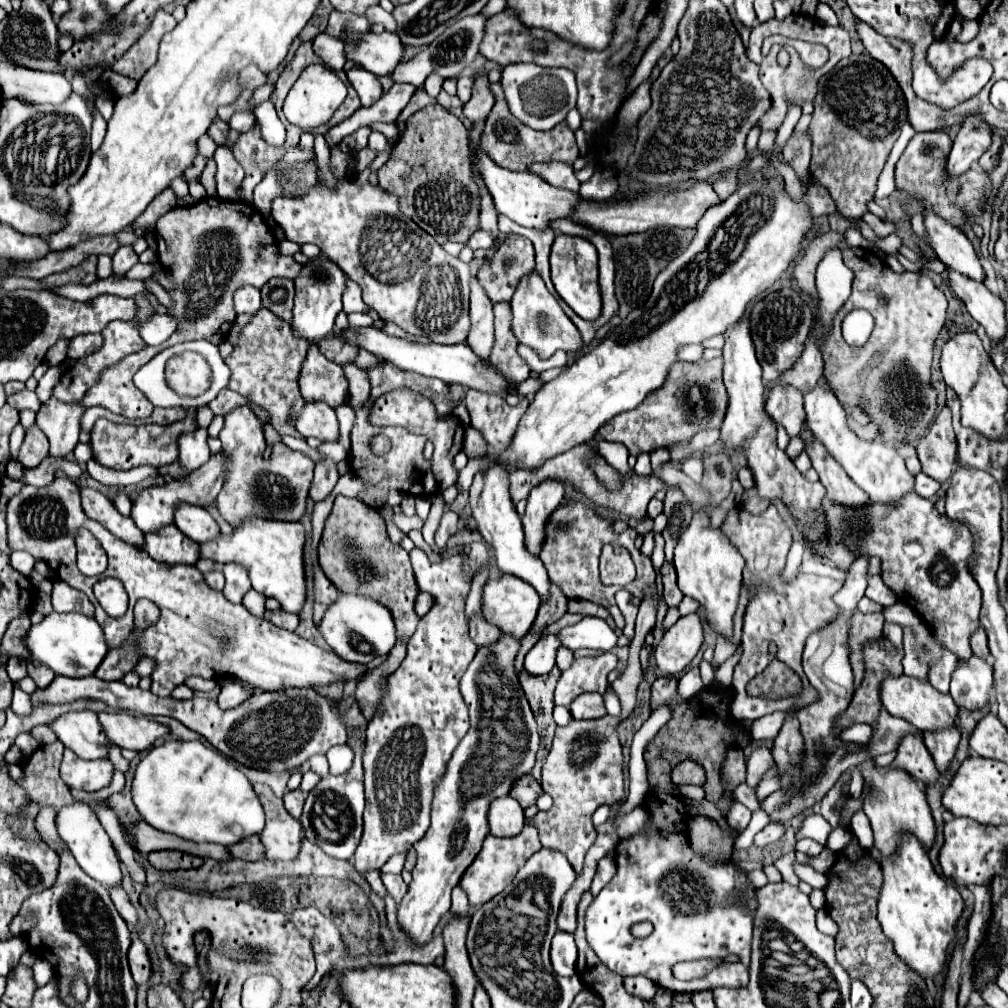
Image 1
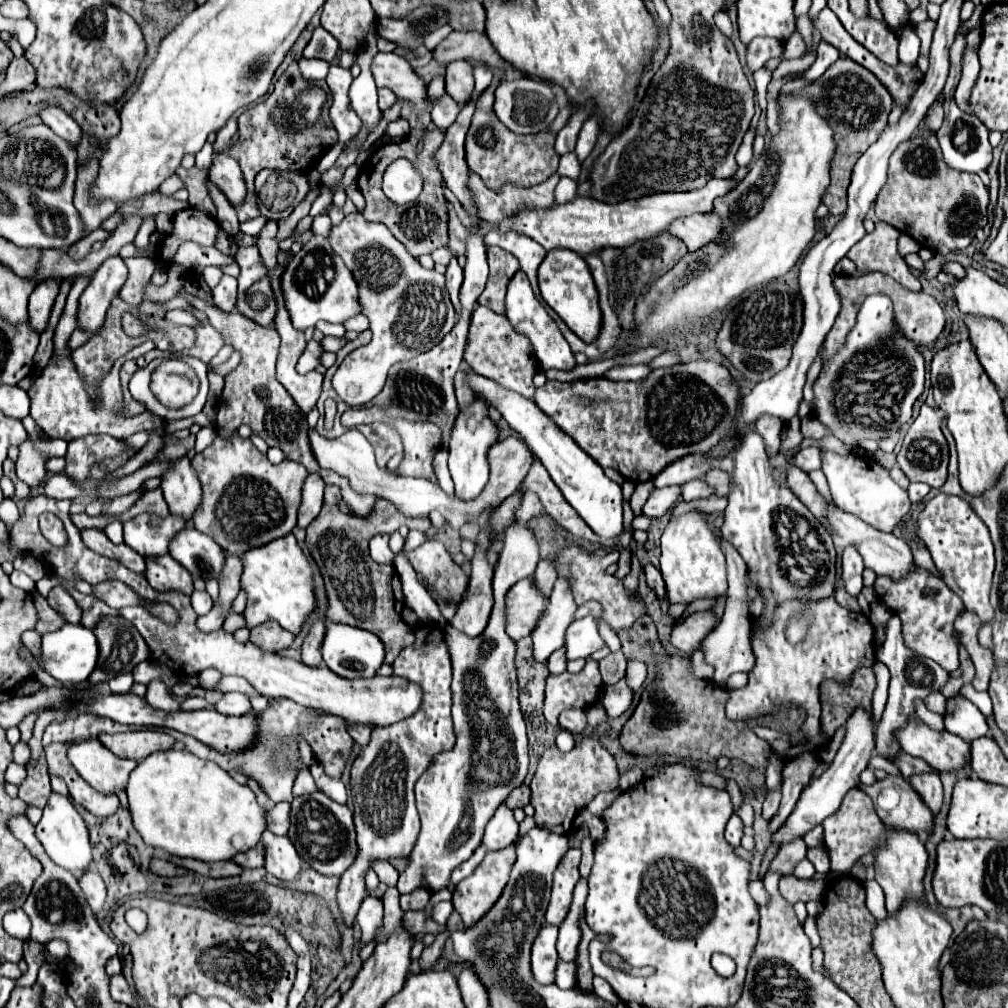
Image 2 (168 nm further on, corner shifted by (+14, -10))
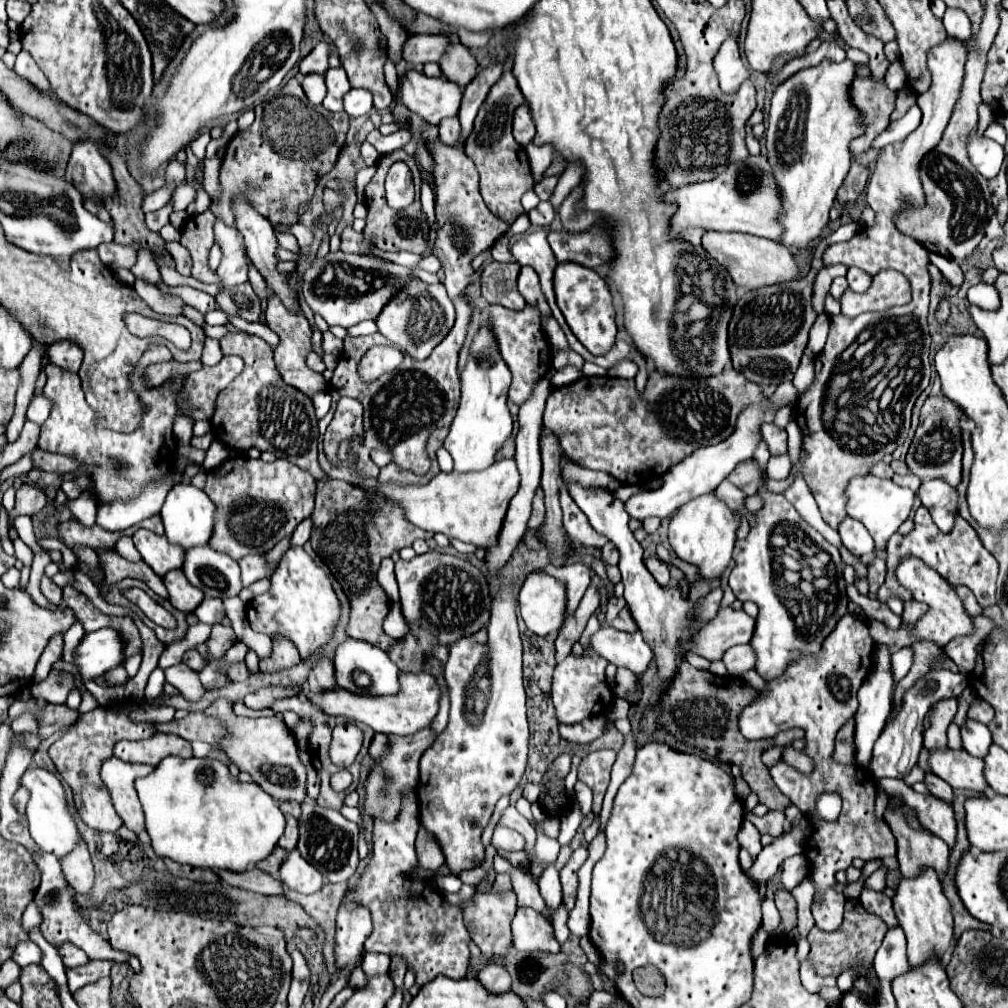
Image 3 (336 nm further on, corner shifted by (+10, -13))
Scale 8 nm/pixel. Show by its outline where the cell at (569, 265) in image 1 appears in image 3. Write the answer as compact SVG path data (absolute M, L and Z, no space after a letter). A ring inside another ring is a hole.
M558 265L554 273L554 291L556 303L572 329L578 341L592 353L592 355L606 355L616 339L616 311L612 305L612 295L608 289L606 279L602 279L592 269L582 269L582 265Z

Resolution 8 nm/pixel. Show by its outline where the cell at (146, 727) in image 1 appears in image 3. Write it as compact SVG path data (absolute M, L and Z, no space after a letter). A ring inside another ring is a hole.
M156 733L144 741L118 741L114 755L128 763L146 763L156 767L168 755L178 755L182 759L192 757L192 747L190 741L178 735Z

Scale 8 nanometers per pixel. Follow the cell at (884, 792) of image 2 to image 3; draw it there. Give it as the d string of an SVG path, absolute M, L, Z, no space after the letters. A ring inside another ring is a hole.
M886 811L884 821L898 841L900 873L904 877L918 877L926 869L934 869L938 875L948 871L950 849L942 839L926 833L926 829L910 829L906 811Z

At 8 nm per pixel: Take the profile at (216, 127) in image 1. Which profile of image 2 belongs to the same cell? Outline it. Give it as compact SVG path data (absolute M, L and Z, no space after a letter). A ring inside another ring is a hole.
M216 152L208 178L228 196L230 204L240 204L246 196L246 188L244 188L244 178L242 178L242 170L236 158L232 158L228 152Z

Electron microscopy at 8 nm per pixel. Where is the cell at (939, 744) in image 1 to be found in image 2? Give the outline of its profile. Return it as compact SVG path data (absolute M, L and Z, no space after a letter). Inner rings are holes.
M932 770L932 772L914 774L914 776L910 776L910 784L922 796L922 800L928 804L928 808L932 810L932 814L936 814L940 810L940 806L942 806L940 772L938 770Z

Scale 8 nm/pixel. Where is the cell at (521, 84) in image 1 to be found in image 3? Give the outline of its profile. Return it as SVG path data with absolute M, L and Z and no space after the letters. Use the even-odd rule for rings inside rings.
M526 105L518 107L518 111L514 113L514 139L516 139L522 147L526 147L526 145L532 141L534 133L536 133L536 129L534 129L534 121L530 119L528 107L526 107Z

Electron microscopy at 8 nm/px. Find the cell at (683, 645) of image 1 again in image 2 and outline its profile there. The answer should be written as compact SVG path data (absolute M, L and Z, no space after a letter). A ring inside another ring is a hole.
M696 612L690 618L686 618L682 624L674 624L668 642L680 652L680 654L692 654L700 648L706 634L714 628L716 616L712 612Z

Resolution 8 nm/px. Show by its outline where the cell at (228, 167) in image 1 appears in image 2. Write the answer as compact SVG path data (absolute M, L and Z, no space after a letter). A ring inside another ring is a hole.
M206 142L206 146L196 154L196 168L200 168L200 170L208 170L210 162L212 162L212 144Z

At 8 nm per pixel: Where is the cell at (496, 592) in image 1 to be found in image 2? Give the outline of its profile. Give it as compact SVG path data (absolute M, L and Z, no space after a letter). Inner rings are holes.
M532 578L516 582L506 594L506 634L518 642L528 636L538 618L544 614L548 602L534 590Z

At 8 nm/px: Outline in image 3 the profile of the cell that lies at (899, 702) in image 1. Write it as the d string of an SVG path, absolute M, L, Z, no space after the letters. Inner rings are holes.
M932 751L930 767L954 789L984 793L988 787L984 779L984 761L978 757L970 757L970 753L966 751Z

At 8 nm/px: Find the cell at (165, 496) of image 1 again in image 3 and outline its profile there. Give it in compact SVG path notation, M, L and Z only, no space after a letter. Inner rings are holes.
M138 529L134 533L134 545L140 551L142 559L152 567L152 571L160 577L164 577L168 571L182 569L184 565L184 549L178 549L178 545L166 543L164 535L156 535L146 529Z

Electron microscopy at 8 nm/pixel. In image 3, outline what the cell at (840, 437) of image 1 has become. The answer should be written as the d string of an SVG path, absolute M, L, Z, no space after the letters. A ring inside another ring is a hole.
M866 475L866 477L854 477L854 481L850 481L848 485L848 505L846 511L852 519L858 519L866 525L866 529L870 531L872 539L874 539L874 551L880 555L882 551L886 551L886 543L888 539L898 531L898 527L908 519L910 511L912 511L912 503L914 503L914 491L898 487L894 481L890 479L880 479L876 475Z

